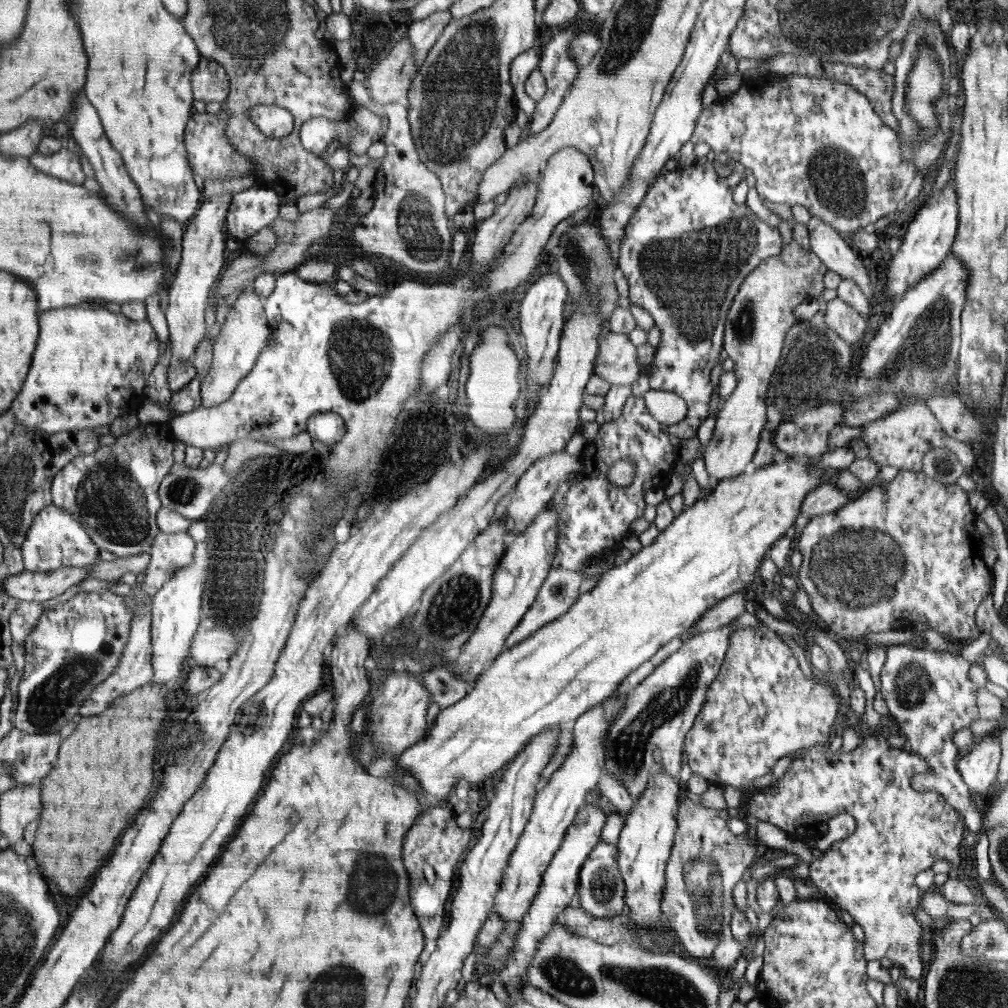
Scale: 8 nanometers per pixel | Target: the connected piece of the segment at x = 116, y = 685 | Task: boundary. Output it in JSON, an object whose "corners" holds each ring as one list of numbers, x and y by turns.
{"corners":[[148,601,147,606,140,608,134,607,135,618,132,619,131,636,127,642,126,648,123,650,122,660,119,662,118,668,106,681,101,682,96,686,95,690,92,690,91,697,89,697,79,710,78,718,81,717,94,717,96,714,100,714,103,710,106,710,115,700,119,697,125,697,132,690,140,689,140,686,146,685,152,681,155,676,154,663,154,643,152,643,151,630,153,629,153,620,151,608,151,601]]}

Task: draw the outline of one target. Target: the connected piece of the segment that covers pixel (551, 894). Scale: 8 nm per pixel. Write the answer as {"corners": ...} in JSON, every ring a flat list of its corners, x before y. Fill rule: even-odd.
{"corners":[[588,801,579,809,575,822,567,831,563,844,560,845,558,852,552,857,550,865,548,865,538,896,522,920,522,930,518,932,518,937,515,938,515,952,507,958,507,961,503,962,504,968,500,970,498,979,513,1002,523,1000,523,988,528,983,528,967,532,962,533,954,539,948,540,941,543,940,546,933,551,931,557,918,570,904,572,896,578,890,579,874,584,861,587,860,591,850,600,842,600,833,606,824,606,816,600,807,600,805]]}

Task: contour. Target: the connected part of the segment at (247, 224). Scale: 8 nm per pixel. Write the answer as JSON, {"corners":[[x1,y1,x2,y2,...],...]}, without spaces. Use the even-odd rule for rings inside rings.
{"corners":[[262,184,232,195,226,213,226,230,237,239,245,240,259,230,272,225,279,218,281,200,272,190]]}

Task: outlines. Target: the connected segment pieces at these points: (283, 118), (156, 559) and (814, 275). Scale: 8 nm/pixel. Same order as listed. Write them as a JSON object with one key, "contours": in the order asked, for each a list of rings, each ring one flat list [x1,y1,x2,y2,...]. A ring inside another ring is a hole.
{"contours":[[[256,106,251,114,252,123,269,138,281,139,293,129,293,114,280,106]],[[188,531,157,536,150,549,145,581,137,589,151,597,156,595,173,573,194,561,195,548,196,543]],[[792,239,788,245,783,246,778,257,768,257,740,285,739,292,736,293,731,308,728,309,724,333,724,350,734,361,733,371,737,384,732,394,724,400,724,406,718,411,712,438,703,451,706,470,712,482,731,480,732,477,742,476,751,468,756,449,759,448,759,440,763,430,767,428,766,400,771,378,779,362,782,361,787,332,798,320,794,318,792,310,805,300,819,298,825,289,823,276,827,269,816,254,810,249,801,247,795,239]]]}

